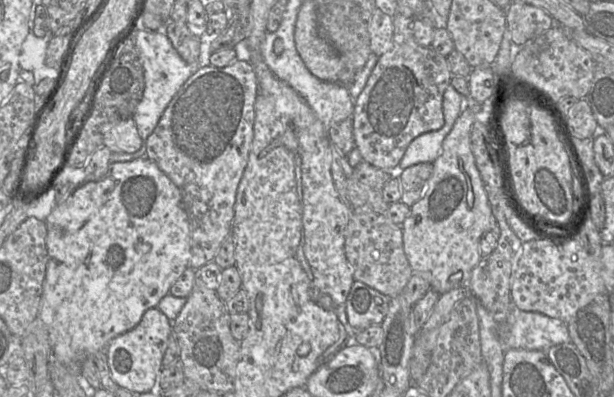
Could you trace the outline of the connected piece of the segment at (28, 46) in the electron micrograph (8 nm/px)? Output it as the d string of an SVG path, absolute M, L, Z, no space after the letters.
M31 31L23 44L20 66L33 73L35 84L43 79L56 77L56 71L48 67L45 62L48 43L53 36L53 33L48 33L45 37L39 38Z

